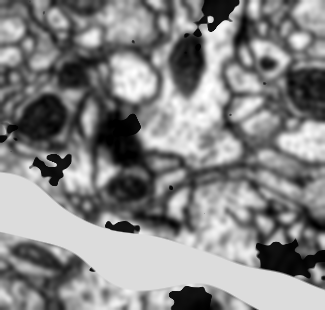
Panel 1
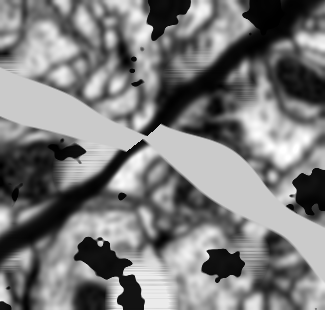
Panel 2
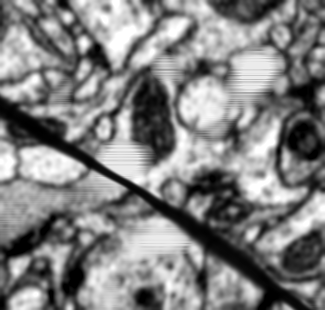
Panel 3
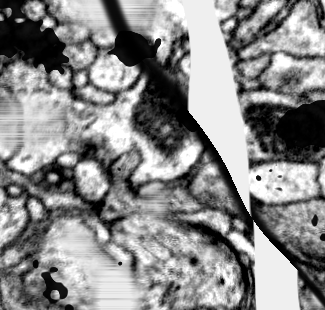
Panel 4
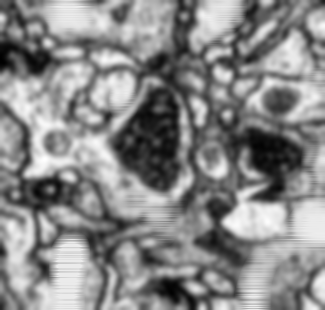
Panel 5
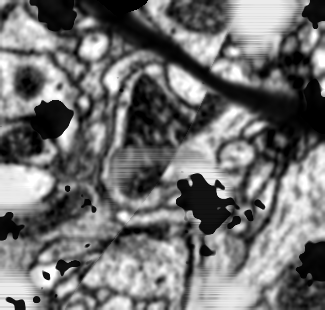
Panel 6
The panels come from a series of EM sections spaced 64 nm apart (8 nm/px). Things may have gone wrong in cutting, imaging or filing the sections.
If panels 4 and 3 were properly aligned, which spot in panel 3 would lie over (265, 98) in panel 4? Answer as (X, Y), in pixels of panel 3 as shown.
(46, 115)

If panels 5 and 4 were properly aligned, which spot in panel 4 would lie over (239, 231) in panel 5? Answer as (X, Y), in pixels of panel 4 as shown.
(273, 197)

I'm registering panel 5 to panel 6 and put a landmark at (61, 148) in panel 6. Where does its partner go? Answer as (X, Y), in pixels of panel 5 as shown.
(240, 165)

